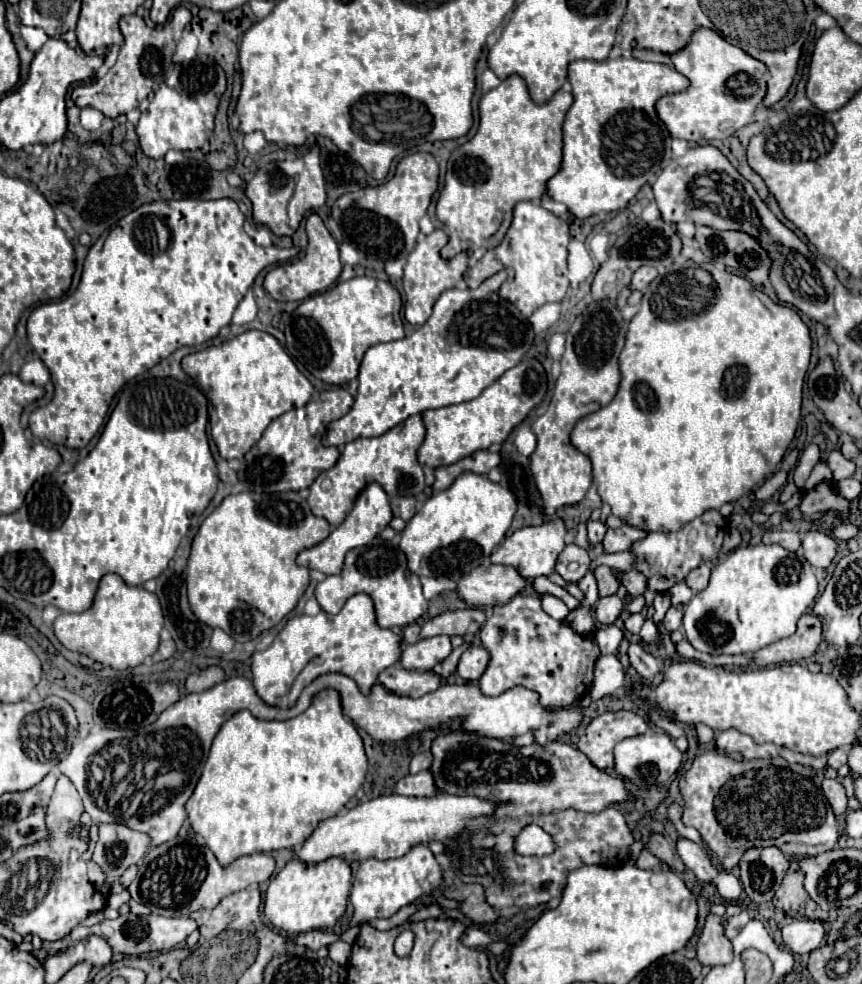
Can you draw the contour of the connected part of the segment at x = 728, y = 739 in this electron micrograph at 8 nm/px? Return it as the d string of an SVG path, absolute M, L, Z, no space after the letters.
M726 729L718 733L718 741L716 747L732 753L732 751L740 751L744 755L744 759L762 759L762 757L776 757L776 745L774 743L754 743L748 735L740 733L738 729Z

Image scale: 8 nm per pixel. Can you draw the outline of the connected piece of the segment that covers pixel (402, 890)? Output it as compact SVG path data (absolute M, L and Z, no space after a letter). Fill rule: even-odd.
M414 845L406 855L386 861L368 859L360 863L354 885L350 891L350 903L354 905L354 915L349 927L354 927L364 919L392 917L404 905L414 903L420 897L428 897L442 883L442 871L432 851L426 845Z

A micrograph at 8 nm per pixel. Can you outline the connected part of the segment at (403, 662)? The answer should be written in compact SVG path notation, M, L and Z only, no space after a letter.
M438 635L430 639L420 639L414 645L406 645L400 651L398 665L404 669L414 669L414 671L430 671L434 665L444 661L452 651L450 637Z

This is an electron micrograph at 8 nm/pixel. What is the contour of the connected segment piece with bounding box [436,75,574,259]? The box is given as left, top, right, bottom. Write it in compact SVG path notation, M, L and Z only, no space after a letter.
M510 75L496 89L488 91L480 105L480 125L476 135L452 151L448 159L448 171L444 179L444 189L440 191L436 203L436 217L448 229L448 245L442 249L444 259L452 259L460 251L474 249L474 245L494 247L494 237L504 231L510 213L518 201L540 201L546 191L546 181L558 173L562 161L562 123L572 105L572 95L564 89L556 91L554 97L542 105L534 103L528 95L526 83L518 75Z

